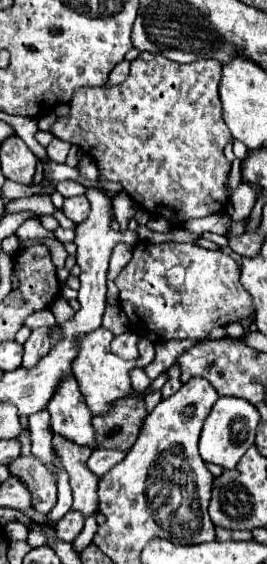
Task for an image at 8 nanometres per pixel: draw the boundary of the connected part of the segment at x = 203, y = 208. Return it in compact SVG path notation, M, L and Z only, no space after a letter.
M142 52L130 66L130 76L118 84L118 86L98 86L98 88L80 88L76 90L76 94L70 100L70 118L58 118L52 126L52 134L60 140L66 140L70 144L78 144L90 158L94 158L100 176L104 176L106 180L116 180L122 184L122 188L132 196L132 200L142 206L144 210L148 210L152 216L162 216L166 218L172 226L182 226L182 222L186 222L188 218L200 218L200 216L208 216L208 214L216 214L222 208L226 208L228 196L224 190L224 182L226 176L230 172L230 164L224 158L224 146L232 140L230 128L226 126L224 118L222 118L222 102L220 102L220 94L218 94L218 82L220 82L220 72L222 72L222 64L204 58L198 62L190 62L190 64L178 64L178 62L170 62L168 58L160 56L160 54L150 54L150 52Z

